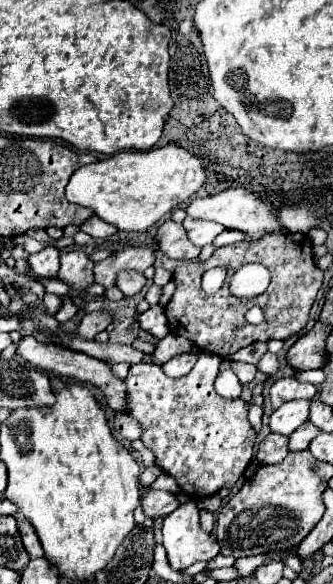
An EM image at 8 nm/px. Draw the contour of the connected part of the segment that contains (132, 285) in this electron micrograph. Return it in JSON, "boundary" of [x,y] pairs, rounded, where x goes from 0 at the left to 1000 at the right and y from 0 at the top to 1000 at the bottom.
{"boundary":[[[366,467],[366,474],[354,478],[354,495],[372,502],[372,509],[402,509],[414,505],[438,488],[438,474],[432,467]]]}

